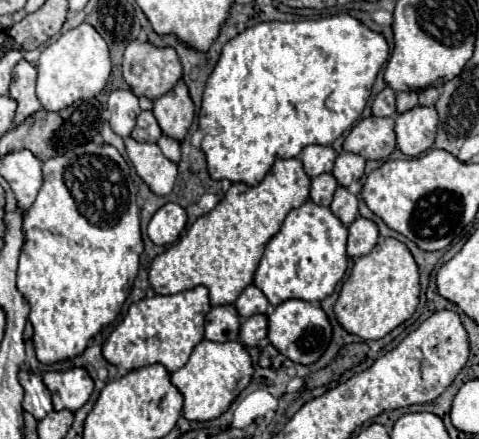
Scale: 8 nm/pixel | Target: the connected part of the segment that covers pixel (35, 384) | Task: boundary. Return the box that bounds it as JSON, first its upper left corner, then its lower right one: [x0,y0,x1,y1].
[19,369,51,421]

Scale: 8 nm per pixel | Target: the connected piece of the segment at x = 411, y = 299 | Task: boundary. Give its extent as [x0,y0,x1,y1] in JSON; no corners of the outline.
[335,237,419,339]

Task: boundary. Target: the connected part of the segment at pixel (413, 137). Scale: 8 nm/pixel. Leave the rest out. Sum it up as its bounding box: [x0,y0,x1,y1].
[395,105,437,157]

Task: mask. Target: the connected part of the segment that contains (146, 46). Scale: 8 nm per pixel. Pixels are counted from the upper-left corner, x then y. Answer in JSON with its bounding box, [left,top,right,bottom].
[123,41,181,99]

